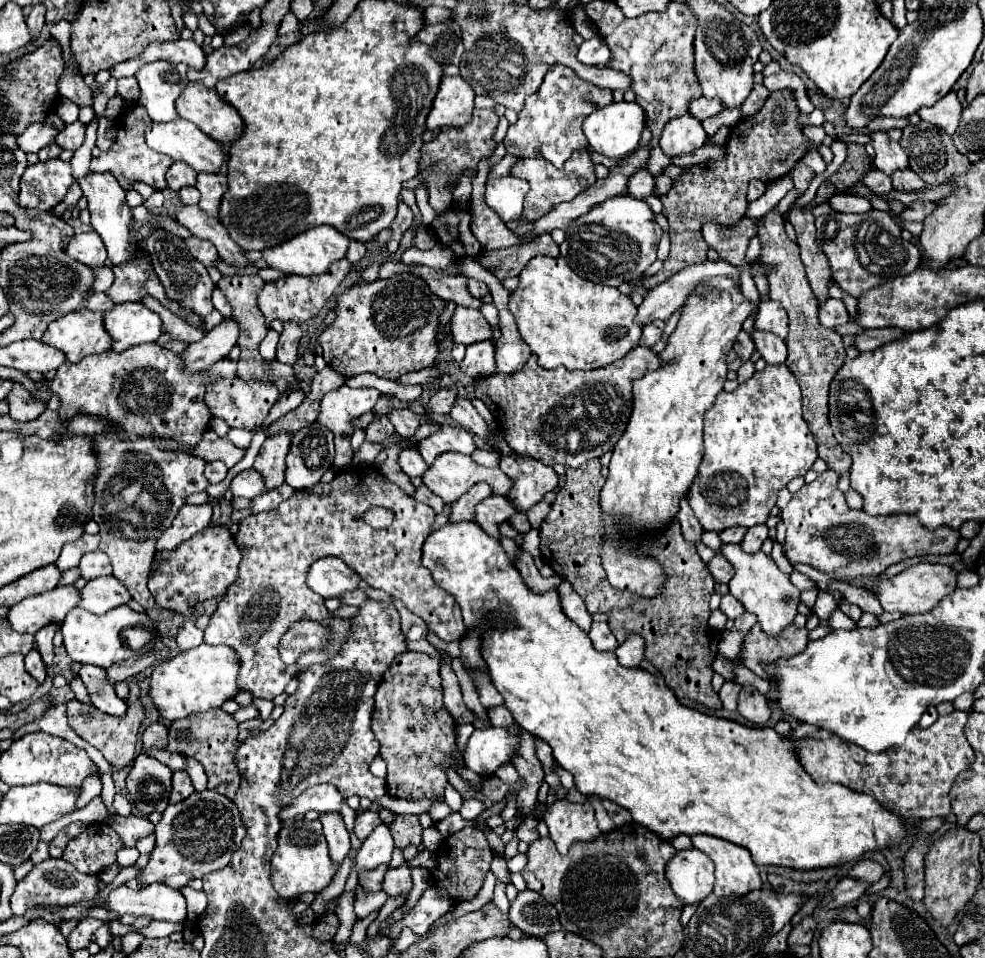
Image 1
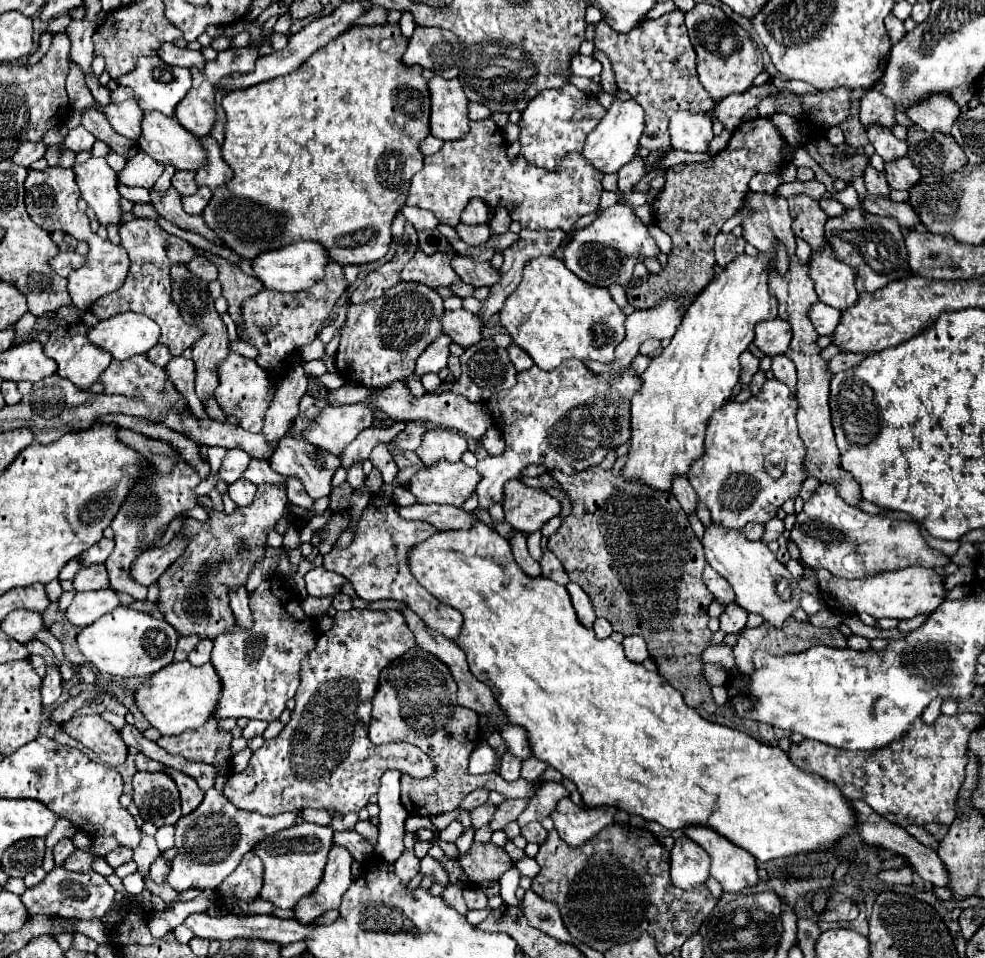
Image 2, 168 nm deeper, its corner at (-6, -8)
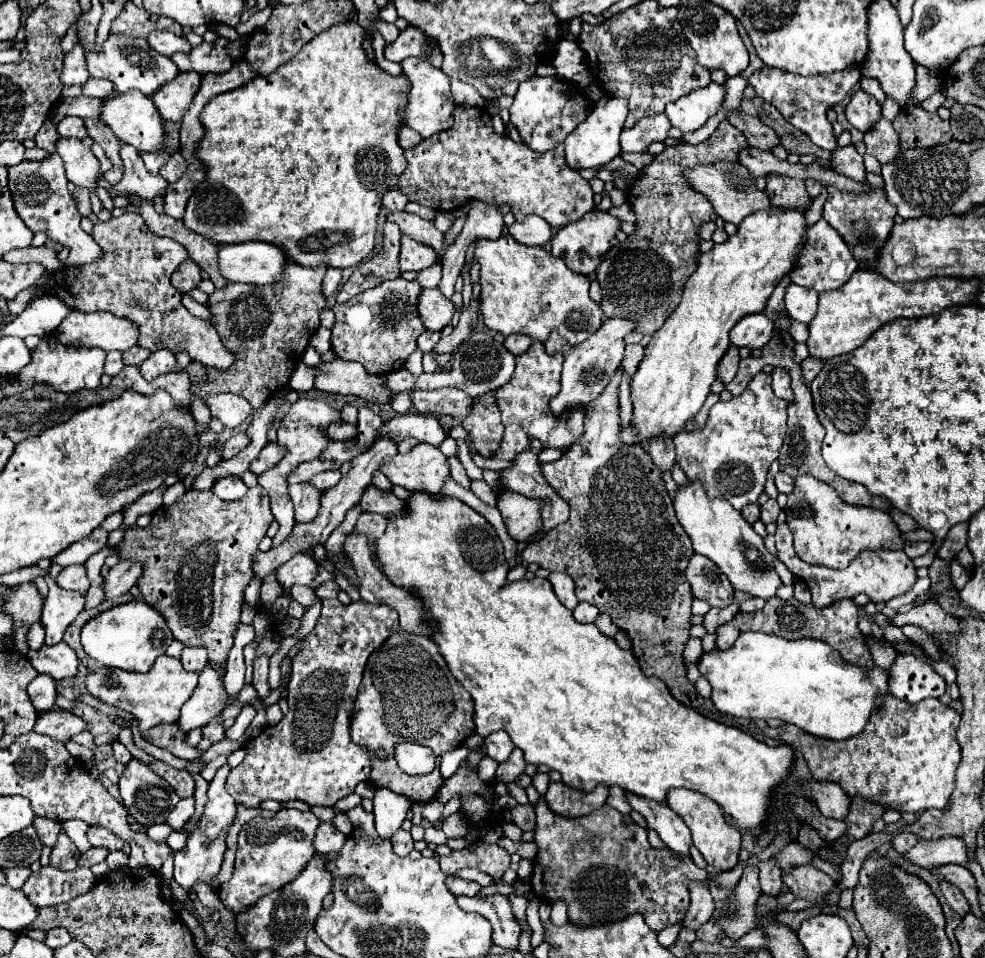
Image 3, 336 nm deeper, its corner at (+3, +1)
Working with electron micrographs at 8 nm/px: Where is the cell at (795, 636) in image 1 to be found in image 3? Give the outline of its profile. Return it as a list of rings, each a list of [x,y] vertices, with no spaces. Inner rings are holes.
[[[771,598],[767,600],[765,608],[759,610],[759,612],[751,612],[751,614],[745,614],[745,612],[737,612],[737,616],[719,626],[717,628],[717,648],[719,650],[727,650],[741,632],[747,632],[747,630],[755,630],[755,632],[765,632],[765,634],[777,634],[785,640],[799,640],[799,638],[813,638],[813,640],[821,640],[825,644],[829,644],[831,648],[835,648],[841,658],[849,664],[855,664],[863,670],[873,670],[875,668],[875,662],[871,658],[871,652],[869,652],[869,646],[867,646],[867,640],[865,636],[859,632],[859,606],[851,600],[851,598],[843,598],[835,604],[831,604],[829,608],[815,608],[813,604],[801,604],[799,600],[795,598],[789,598],[789,600],[781,600],[781,598]]]

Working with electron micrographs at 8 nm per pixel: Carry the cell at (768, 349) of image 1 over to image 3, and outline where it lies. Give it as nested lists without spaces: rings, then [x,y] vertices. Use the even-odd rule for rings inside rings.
[[[775,368],[771,376],[773,376],[773,392],[775,392],[775,396],[791,402],[793,400],[793,390],[791,390],[789,374],[785,370],[781,370],[781,368]]]

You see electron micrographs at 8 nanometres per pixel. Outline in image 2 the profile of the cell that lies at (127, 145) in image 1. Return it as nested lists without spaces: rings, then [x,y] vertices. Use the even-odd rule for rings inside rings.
[[[140,149],[132,159],[126,161],[126,167],[118,173],[118,181],[124,185],[138,185],[138,187],[152,189],[152,185],[162,175],[162,171],[164,165],[154,161],[152,157],[148,157],[148,153]]]

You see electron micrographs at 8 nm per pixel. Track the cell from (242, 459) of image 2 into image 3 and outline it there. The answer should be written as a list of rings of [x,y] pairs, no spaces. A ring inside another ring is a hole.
[[[239,432],[239,434],[231,436],[231,438],[223,444],[223,448],[221,448],[221,456],[227,458],[227,456],[235,456],[235,454],[239,454],[239,452],[249,444],[249,442],[251,442],[251,440],[247,438],[247,434]]]

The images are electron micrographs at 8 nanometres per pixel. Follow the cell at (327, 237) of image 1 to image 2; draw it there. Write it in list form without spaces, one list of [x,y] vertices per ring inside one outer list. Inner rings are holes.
[[[298,241],[296,245],[288,245],[284,249],[276,249],[272,253],[262,253],[252,261],[256,277],[264,283],[266,289],[274,291],[304,291],[316,285],[324,277],[324,269],[330,263],[328,251],[316,241]]]

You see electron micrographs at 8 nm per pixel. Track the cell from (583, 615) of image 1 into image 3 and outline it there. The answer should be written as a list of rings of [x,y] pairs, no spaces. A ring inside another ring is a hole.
[[[551,572],[549,578],[547,578],[553,586],[553,592],[557,594],[557,598],[561,600],[561,604],[569,610],[575,608],[577,604],[577,598],[575,598],[575,584],[573,580],[565,574],[565,572]]]

